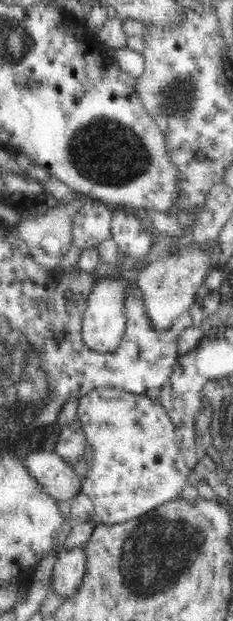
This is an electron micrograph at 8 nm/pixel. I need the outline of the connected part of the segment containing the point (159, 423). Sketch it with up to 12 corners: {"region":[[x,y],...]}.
{"region":[[79,398],[81,492],[105,524],[181,495],[191,469],[158,399]]}

